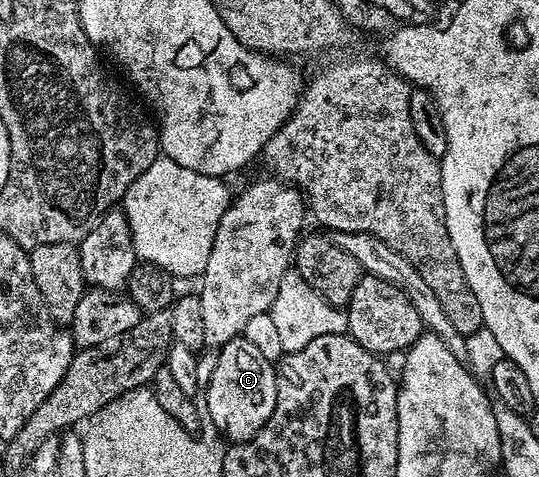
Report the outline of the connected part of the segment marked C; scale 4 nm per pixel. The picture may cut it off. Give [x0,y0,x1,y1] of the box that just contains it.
[203,338,277,442]

